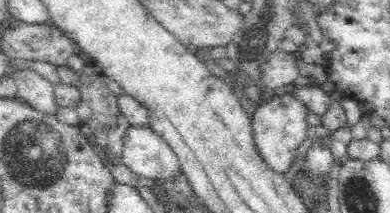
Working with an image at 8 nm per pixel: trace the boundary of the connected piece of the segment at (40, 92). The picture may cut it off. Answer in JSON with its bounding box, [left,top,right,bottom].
[16,70,57,116]

